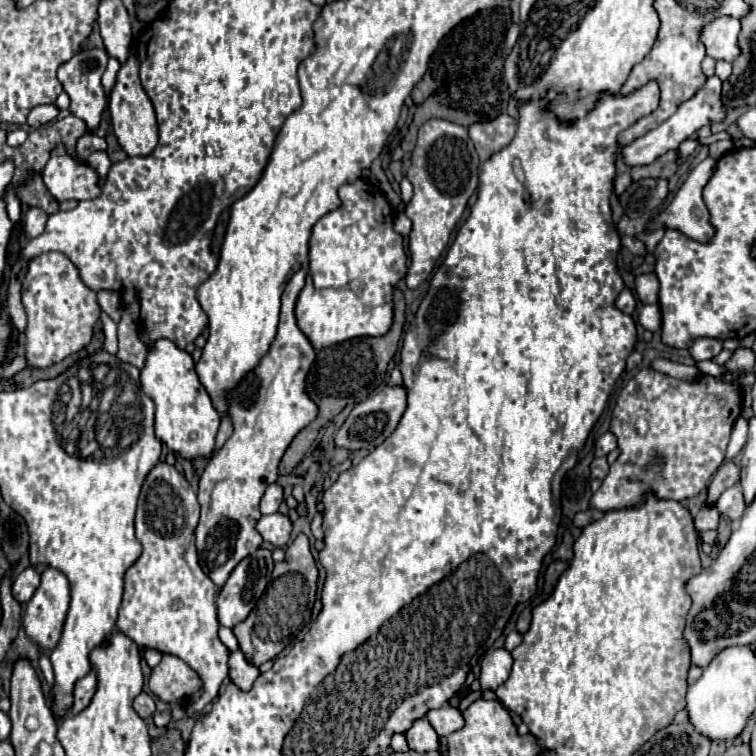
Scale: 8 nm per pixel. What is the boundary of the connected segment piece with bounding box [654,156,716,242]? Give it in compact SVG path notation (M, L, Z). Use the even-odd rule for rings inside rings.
M708 156L690 172L668 208L654 220L656 228L676 228L698 242L706 242L714 236L714 228L702 200L702 190L714 172L714 166L716 160Z

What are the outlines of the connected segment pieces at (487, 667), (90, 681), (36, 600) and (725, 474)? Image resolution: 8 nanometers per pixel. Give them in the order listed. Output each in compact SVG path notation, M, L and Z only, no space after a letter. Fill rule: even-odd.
M506 648L488 650L482 660L480 686L482 690L496 690L502 682L508 680L512 668L512 656Z
M94 670L88 676L84 676L84 678L80 678L76 682L76 688L74 688L74 706L72 706L74 714L80 714L90 704L92 696L94 696L94 690L96 690L96 684L98 684L98 676L94 674Z
M48 566L42 572L42 582L34 596L30 598L24 612L26 634L44 650L52 650L58 644L68 604L70 604L68 578L60 570Z
M724 462L708 486L708 504L716 504L720 494L740 480L740 470L732 462Z

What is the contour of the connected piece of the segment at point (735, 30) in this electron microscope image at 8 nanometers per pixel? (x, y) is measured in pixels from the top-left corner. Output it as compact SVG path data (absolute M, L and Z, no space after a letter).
M722 16L714 22L702 26L702 44L706 46L706 54L716 60L732 62L738 54L738 34L740 34L740 20Z

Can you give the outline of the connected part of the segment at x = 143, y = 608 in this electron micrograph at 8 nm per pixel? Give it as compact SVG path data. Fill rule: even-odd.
M158 462L144 480L138 498L136 510L136 538L142 544L142 556L132 564L126 572L124 600L118 616L118 630L134 640L140 648L158 650L162 654L172 654L182 658L204 682L202 696L186 708L188 715L197 714L218 696L218 688L222 680L228 676L228 656L230 650L218 638L218 616L216 616L216 586L202 572L198 562L198 552L194 546L194 530L198 526L200 504L196 500L196 492L188 484L188 480L170 464Z

